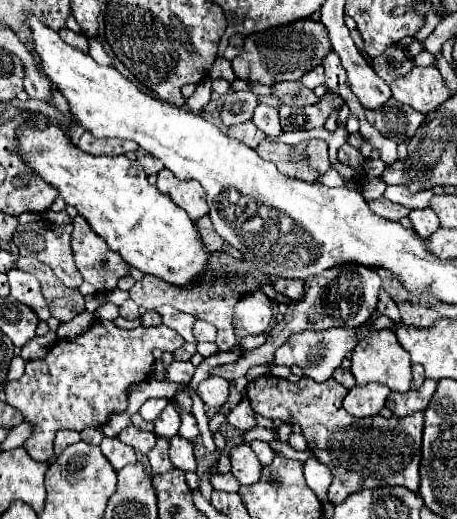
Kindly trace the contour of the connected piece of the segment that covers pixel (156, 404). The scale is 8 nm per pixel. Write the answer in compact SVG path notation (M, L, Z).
M152 398L152 400L148 400L148 402L142 404L140 416L142 416L144 420L148 420L148 422L154 422L154 420L160 416L160 412L164 410L166 404L168 404L168 400L164 400L164 398Z

